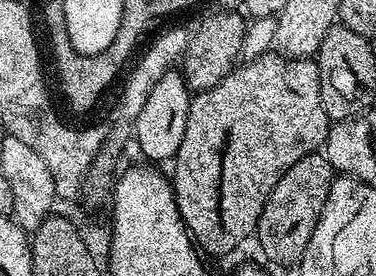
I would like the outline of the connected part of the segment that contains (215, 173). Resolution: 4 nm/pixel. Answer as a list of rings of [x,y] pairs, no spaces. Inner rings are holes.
[[[270,52],[261,54],[257,58],[248,59],[244,64],[246,66],[238,65],[227,77],[219,80],[219,84],[215,84],[215,88],[192,95],[187,116],[187,128],[183,132],[183,140],[177,149],[177,157],[171,162],[171,167],[173,166],[173,174],[171,173],[173,195],[177,201],[181,218],[185,221],[185,228],[189,231],[194,243],[206,255],[208,255],[207,253],[229,254],[248,234],[250,237],[256,231],[257,221],[263,212],[263,204],[267,200],[271,188],[275,188],[279,176],[283,176],[283,172],[287,172],[287,168],[291,168],[291,164],[295,164],[295,160],[303,160],[303,156],[318,153],[325,145],[331,125],[331,119],[327,116],[327,112],[323,112],[319,68],[312,57],[291,58],[280,52]]]

